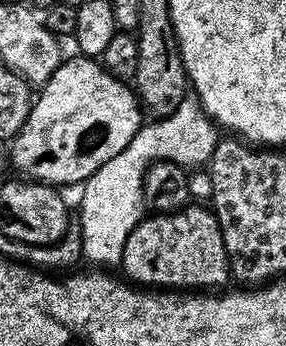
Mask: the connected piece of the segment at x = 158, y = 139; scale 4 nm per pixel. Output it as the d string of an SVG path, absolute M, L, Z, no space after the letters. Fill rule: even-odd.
M197 98L183 100L181 106L177 106L177 110L173 110L173 114L144 123L143 127L137 130L133 142L129 142L129 146L125 146L125 150L121 150L121 154L109 158L109 162L105 162L105 166L101 166L101 170L97 170L82 185L83 197L79 200L79 216L77 212L77 229L83 240L82 259L86 263L91 263L88 264L91 266L118 265L123 259L125 238L129 238L131 231L139 225L140 220L145 216L143 179L148 166L158 160L168 160L174 164L180 164L188 170L202 169L204 166L210 165L211 155L217 150L217 142L220 138L220 129Z

